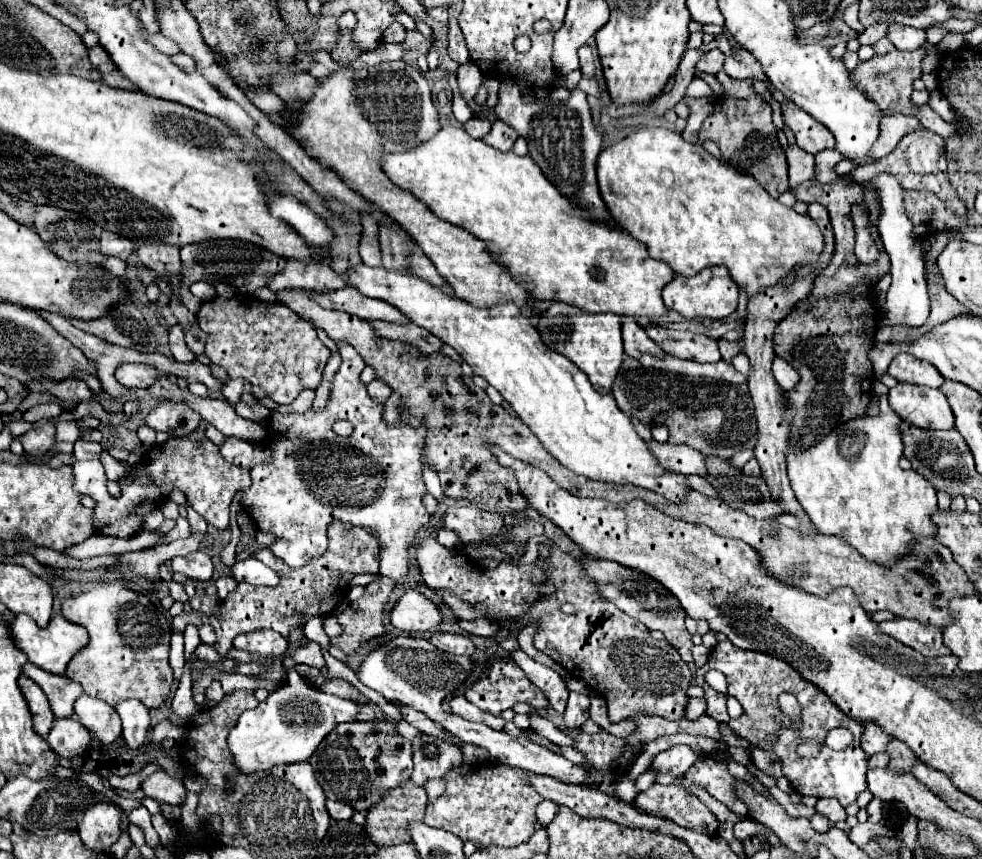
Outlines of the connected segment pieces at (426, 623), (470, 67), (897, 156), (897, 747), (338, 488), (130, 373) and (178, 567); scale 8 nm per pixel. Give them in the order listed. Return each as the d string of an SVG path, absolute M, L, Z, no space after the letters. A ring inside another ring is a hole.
M413 588L405 590L389 616L391 624L403 632L427 632L441 624L441 612L437 604Z
M467 62L467 64L461 64L459 70L457 70L457 84L459 84L459 92L463 96L463 100L467 102L467 106L471 110L481 110L481 112L489 112L489 106L487 104L479 104L475 100L477 96L477 90L481 86L481 72L479 68L473 64L473 62Z
M919 126L917 130L905 134L901 138L901 142L897 144L897 148L887 154L881 164L869 164L869 166L861 166L861 168L855 168L849 176L853 182L867 182L869 178L873 178L877 172L889 172L893 176L899 178L899 182L903 184L905 190L929 190L929 192L935 192L951 212L955 212L957 216L965 216L965 204L959 200L959 196L955 194L955 190L951 188L949 180L947 180L947 162L945 162L945 138L941 138L939 134L927 130L925 126Z
M891 740L887 746L887 752L891 756L891 762L889 762L891 770L897 770L897 772L909 772L911 770L915 754L909 750L907 744L903 744L899 740Z
M345 340L337 342L341 352L341 366L331 382L331 392L327 406L319 412L307 410L305 414L289 414L289 412L271 412L267 422L269 438L265 438L265 446L271 448L271 460L265 464L257 464L251 468L253 484L243 490L243 508L255 520L255 526L261 532L273 532L277 542L271 546L271 552L279 556L287 566L299 568L307 564L313 556L325 552L327 546L327 528L331 522L339 520L351 526L367 528L377 532L379 540L379 556L381 556L381 574L389 576L395 582L405 582L409 552L407 548L417 542L415 534L429 520L429 514L423 504L425 484L421 478L421 448L425 444L425 428L411 428L401 420L397 426L389 426L383 418L385 404L377 402L367 394L367 386L361 382L361 372L367 366L359 352ZM337 420L347 420L353 424L353 434L341 438L333 432L333 424ZM273 432L283 434L287 444L273 444Z
M121 364L115 370L115 378L119 384L127 388L149 388L155 378L159 376L159 370L147 366L147 364Z
M203 550L187 554L183 558L173 558L171 566L175 572L181 572L193 580L209 580L213 576L213 562Z

